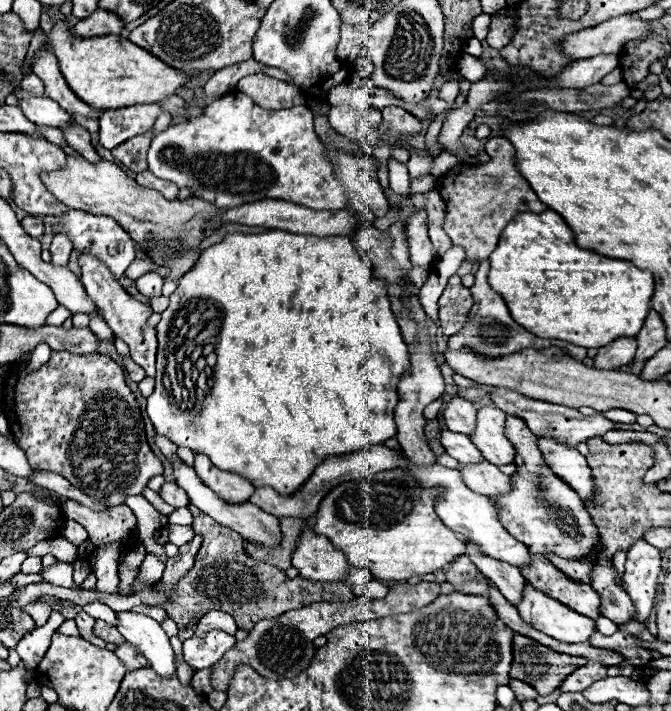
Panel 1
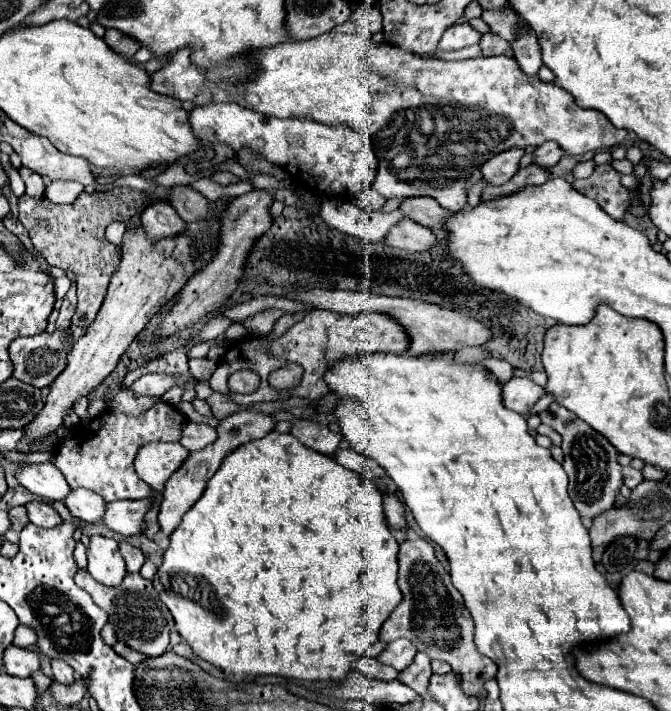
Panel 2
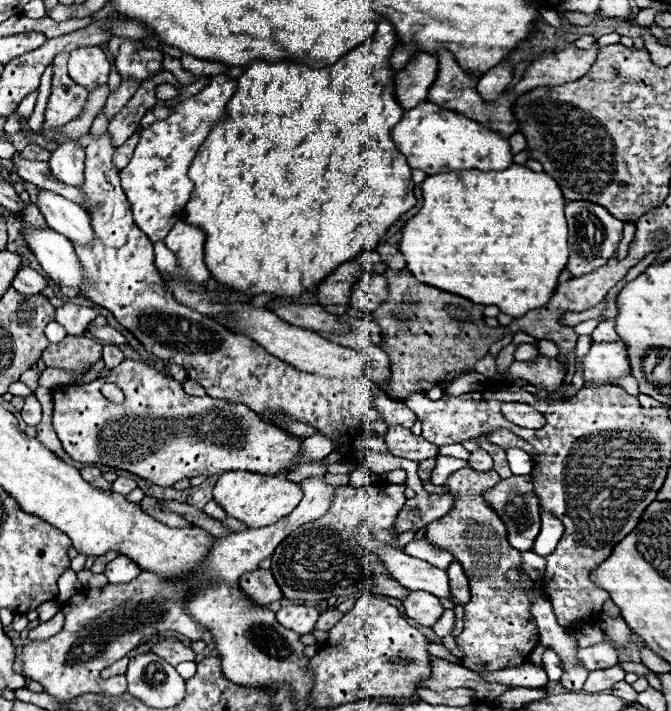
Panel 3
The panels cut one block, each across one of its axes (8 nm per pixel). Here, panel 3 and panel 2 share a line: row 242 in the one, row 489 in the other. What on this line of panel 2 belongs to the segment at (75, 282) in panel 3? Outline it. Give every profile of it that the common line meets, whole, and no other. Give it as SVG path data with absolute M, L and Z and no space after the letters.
M26 464L16 472L16 480L30 490L32 494L46 498L48 502L56 502L56 500L64 500L68 496L68 492L72 490L68 486L68 482L64 480L62 472L50 464Z

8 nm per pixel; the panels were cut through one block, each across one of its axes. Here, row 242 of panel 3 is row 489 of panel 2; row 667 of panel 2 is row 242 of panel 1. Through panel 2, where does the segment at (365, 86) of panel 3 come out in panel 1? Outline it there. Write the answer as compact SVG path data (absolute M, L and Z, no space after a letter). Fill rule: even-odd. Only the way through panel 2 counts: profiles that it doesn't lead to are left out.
M268 230L262 234L242 234L242 232L226 234L224 240L202 250L192 270L188 270L178 280L178 288L170 296L170 306L162 312L162 320L158 322L156 332L158 332L156 390L152 396L148 396L148 408L146 408L152 424L156 426L156 432L168 436L178 446L188 446L194 452L208 454L208 458L212 460L212 464L216 464L216 468L224 468L248 476L248 480L252 480L254 486L270 486L276 488L276 492L280 494L294 492L312 474L312 466L324 460L326 456L340 456L344 452L364 450L370 444L384 444L388 438L396 434L394 408L398 396L396 396L396 382L392 380L398 378L400 372L408 368L408 350L402 340L396 316L390 308L386 282L382 278L376 278L368 258L358 254L350 236L312 238L312 236L300 236L282 230ZM212 356L216 358L214 364L212 360L208 360ZM188 360L192 362L192 366L200 368L200 376L206 378L206 394L202 398L198 412L196 408L178 406L176 400L164 388L166 382L176 382L178 370L184 370L184 364Z

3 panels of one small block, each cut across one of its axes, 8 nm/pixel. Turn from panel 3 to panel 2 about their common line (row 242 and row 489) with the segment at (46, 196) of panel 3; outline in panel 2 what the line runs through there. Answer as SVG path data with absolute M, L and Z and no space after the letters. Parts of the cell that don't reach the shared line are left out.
M86 488L72 490L70 496L64 500L64 504L76 518L90 522L90 524L102 522L102 516L106 512L106 500Z

